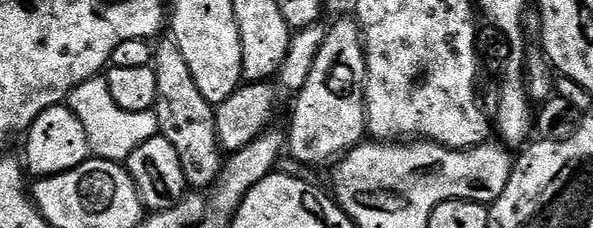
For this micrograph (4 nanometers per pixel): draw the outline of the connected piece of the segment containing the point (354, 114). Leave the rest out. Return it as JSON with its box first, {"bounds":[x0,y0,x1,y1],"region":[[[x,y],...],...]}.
{"bounds":[286,16,368,165],"region":[[[351,16],[344,17],[341,21],[336,21],[330,25],[327,30],[328,34],[322,43],[322,47],[318,51],[318,59],[314,59],[314,67],[310,67],[310,75],[306,75],[306,83],[295,94],[296,110],[292,113],[292,126],[286,129],[286,149],[296,161],[301,161],[304,165],[328,165],[340,160],[344,154],[349,153],[355,145],[361,144],[365,140],[366,130],[368,127],[368,115],[364,112],[364,84],[368,78],[368,68],[366,67],[366,59],[364,58],[364,42],[360,32],[360,22],[353,19]]]}

